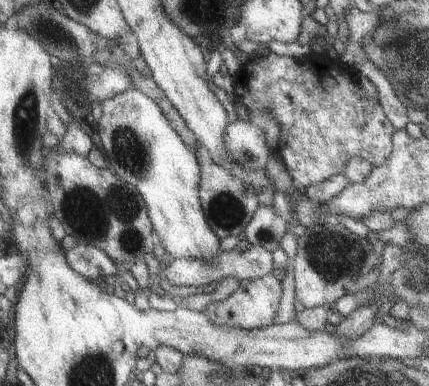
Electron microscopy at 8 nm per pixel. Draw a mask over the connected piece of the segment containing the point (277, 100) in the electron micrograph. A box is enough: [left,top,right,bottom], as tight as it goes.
[231,53,395,192]

